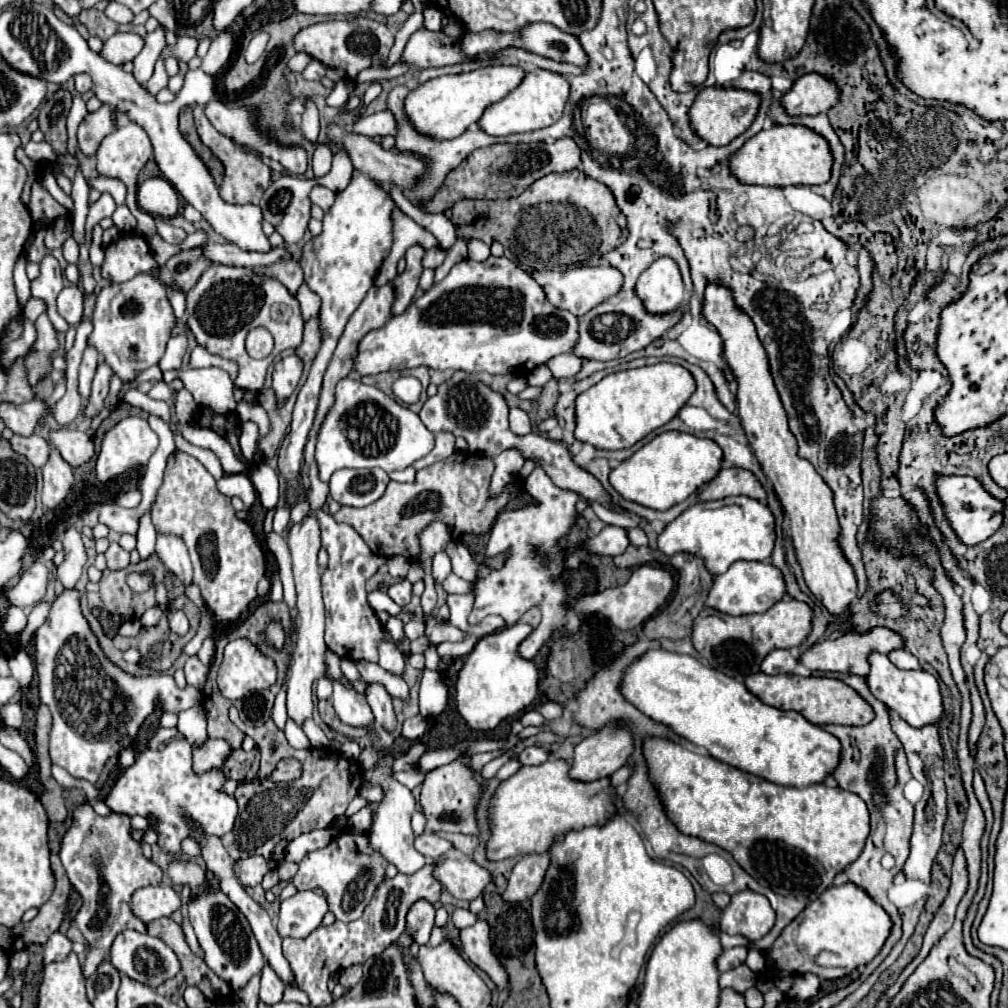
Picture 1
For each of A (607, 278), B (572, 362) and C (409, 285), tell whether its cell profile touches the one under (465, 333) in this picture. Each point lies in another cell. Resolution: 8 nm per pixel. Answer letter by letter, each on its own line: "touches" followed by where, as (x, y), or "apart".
A: touches (547, 299)
B: touches (557, 355)
C: touches (404, 310)

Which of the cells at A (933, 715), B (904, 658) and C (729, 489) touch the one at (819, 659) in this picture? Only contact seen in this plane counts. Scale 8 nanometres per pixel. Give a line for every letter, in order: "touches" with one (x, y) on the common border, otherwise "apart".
A: touches (868, 660)
B: touches (895, 649)
C: apart

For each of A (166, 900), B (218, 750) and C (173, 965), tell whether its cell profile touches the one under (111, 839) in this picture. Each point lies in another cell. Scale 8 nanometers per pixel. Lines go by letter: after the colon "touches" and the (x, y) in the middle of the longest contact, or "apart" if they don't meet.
A: touches (130, 900)
B: touches (121, 813)
C: touches (119, 933)

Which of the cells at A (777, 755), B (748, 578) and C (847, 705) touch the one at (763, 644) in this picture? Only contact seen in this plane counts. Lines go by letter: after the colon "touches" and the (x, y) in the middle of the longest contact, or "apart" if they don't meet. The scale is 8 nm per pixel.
A: touches (722, 672)
B: touches (747, 613)
C: touches (750, 674)

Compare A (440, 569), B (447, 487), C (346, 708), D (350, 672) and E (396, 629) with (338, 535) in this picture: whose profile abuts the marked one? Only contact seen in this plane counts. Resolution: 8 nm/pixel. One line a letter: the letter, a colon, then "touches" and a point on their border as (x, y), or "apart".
A: apart
B: touches (359, 535)
C: touches (334, 653)
D: touches (347, 659)
E: touches (387, 632)

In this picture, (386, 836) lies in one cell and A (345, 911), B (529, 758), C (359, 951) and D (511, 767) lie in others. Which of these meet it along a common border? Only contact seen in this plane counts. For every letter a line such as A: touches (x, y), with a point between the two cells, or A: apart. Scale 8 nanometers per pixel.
A: touches (376, 850)
B: apart
C: touches (414, 872)
D: apart

